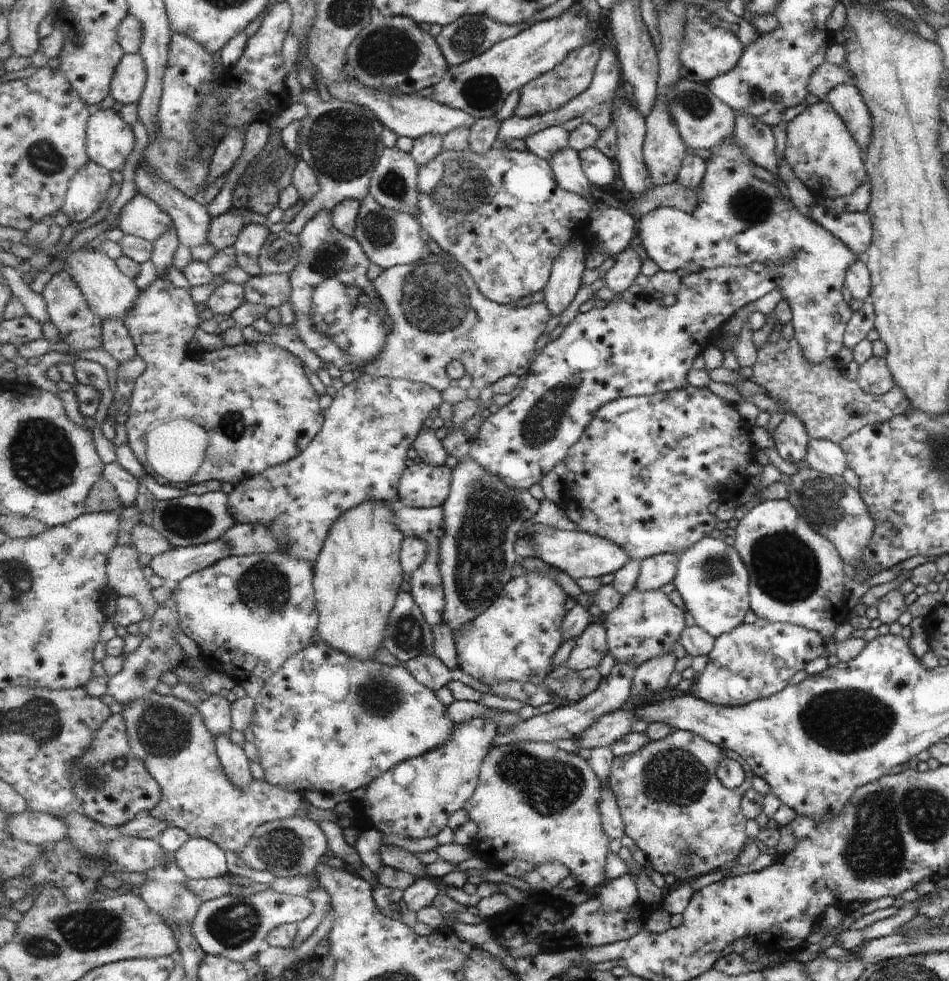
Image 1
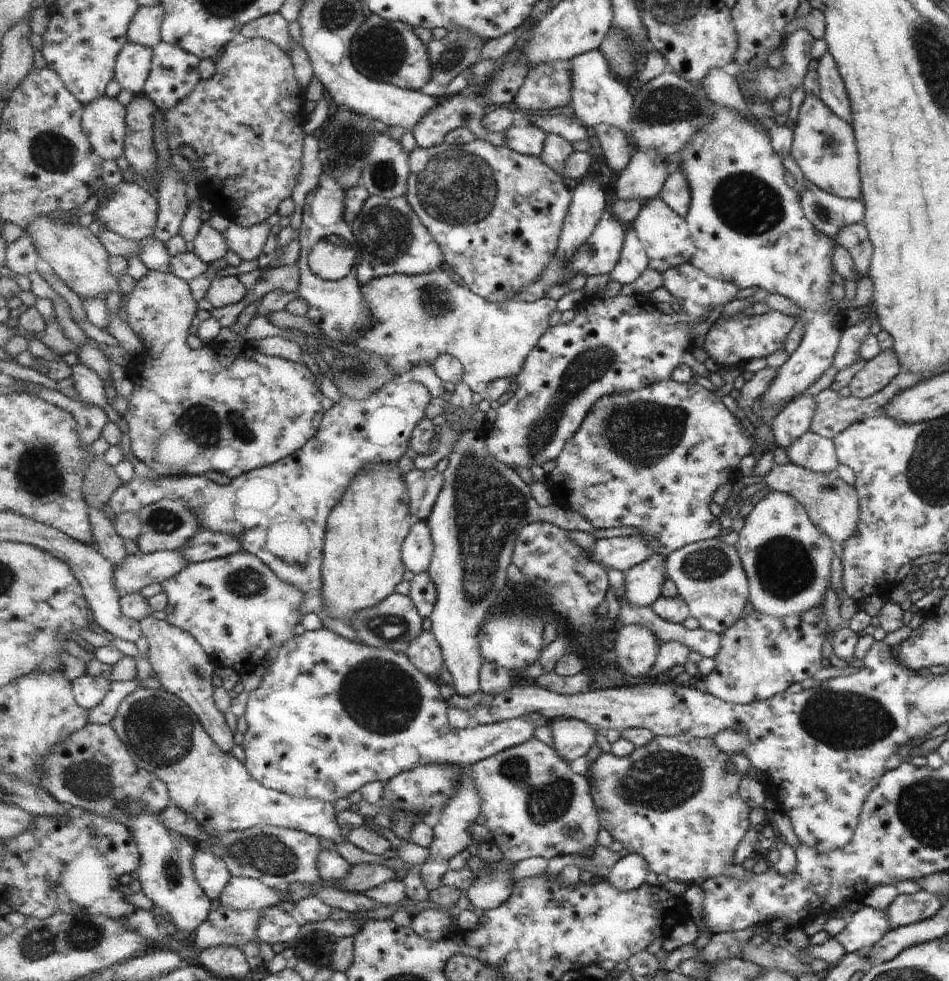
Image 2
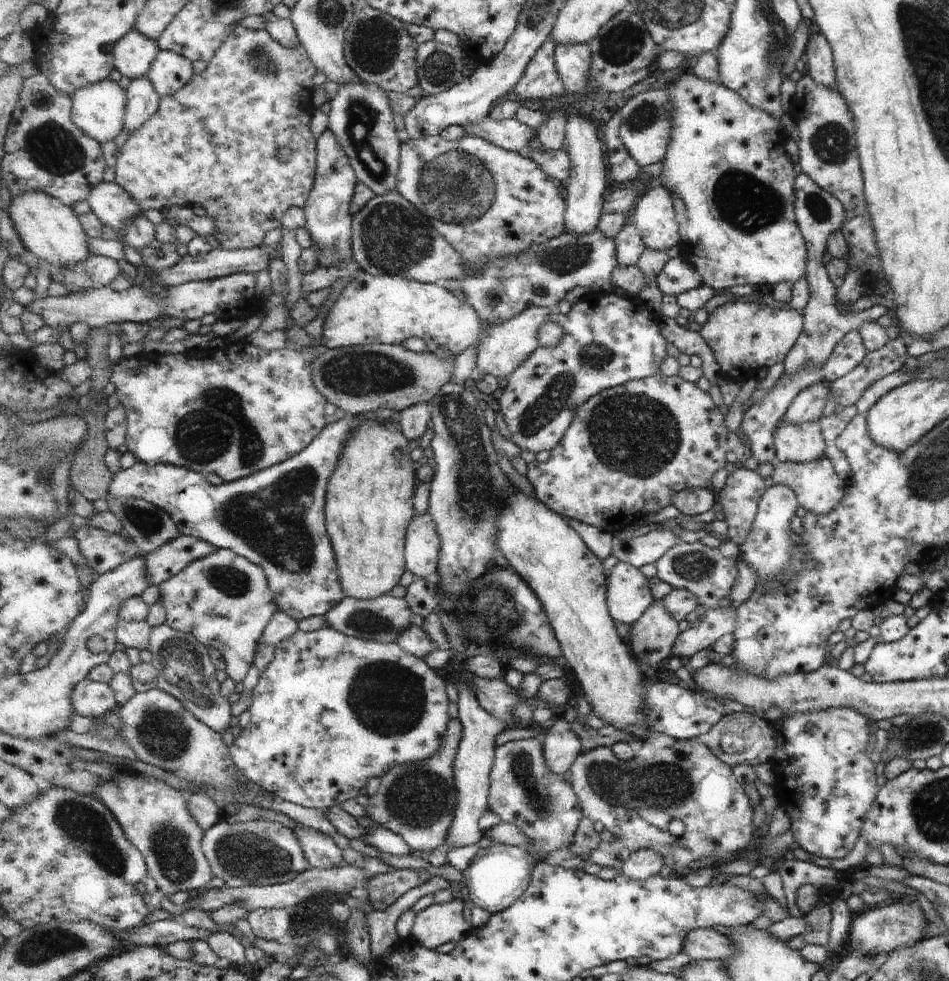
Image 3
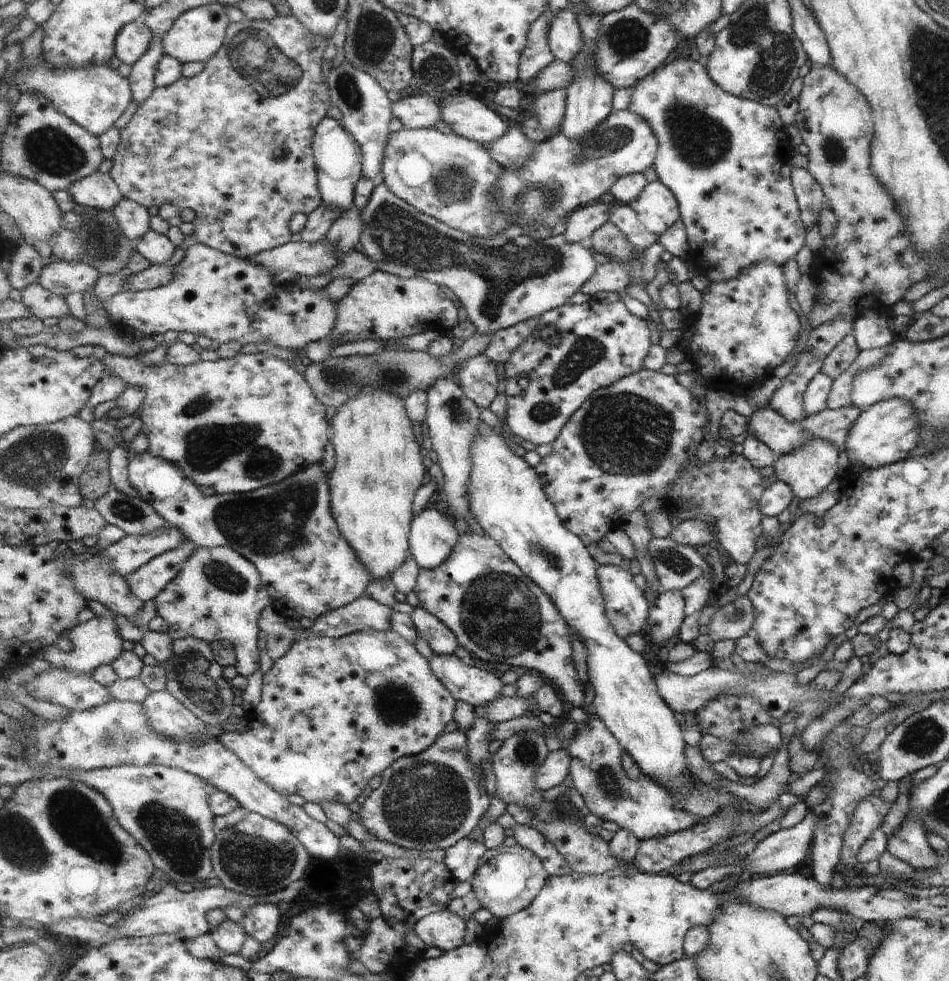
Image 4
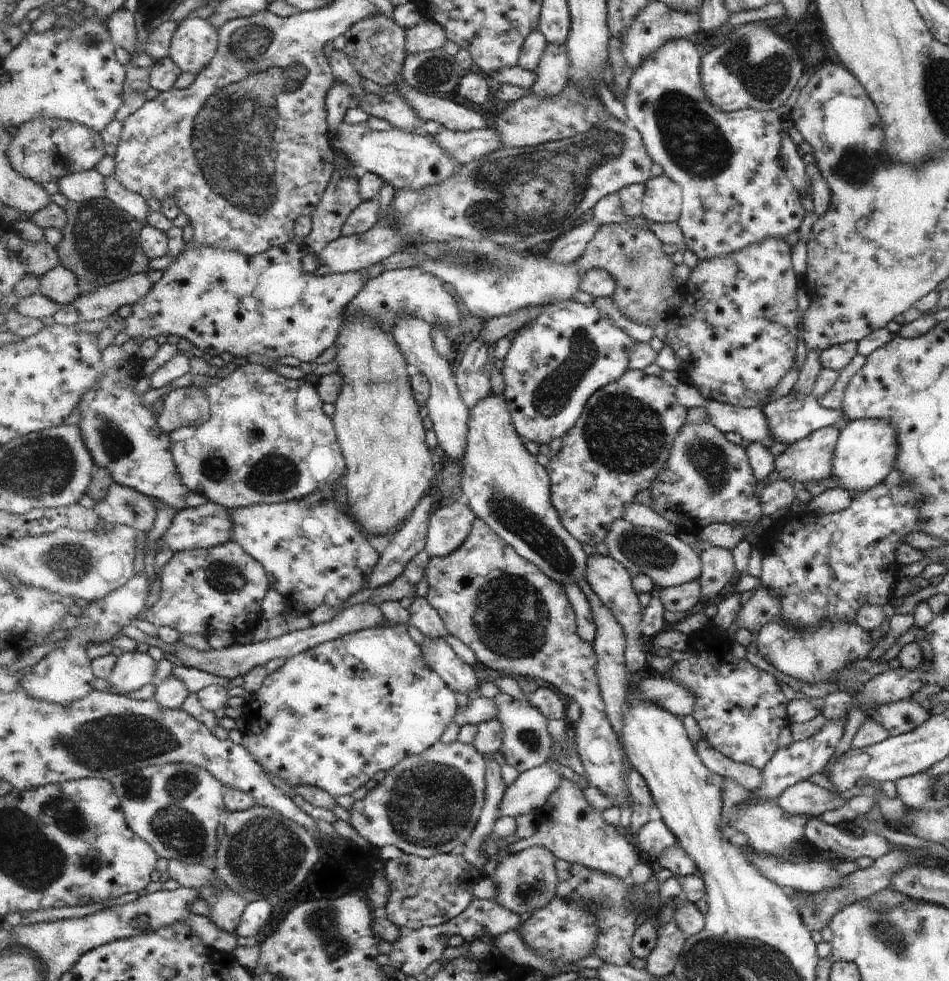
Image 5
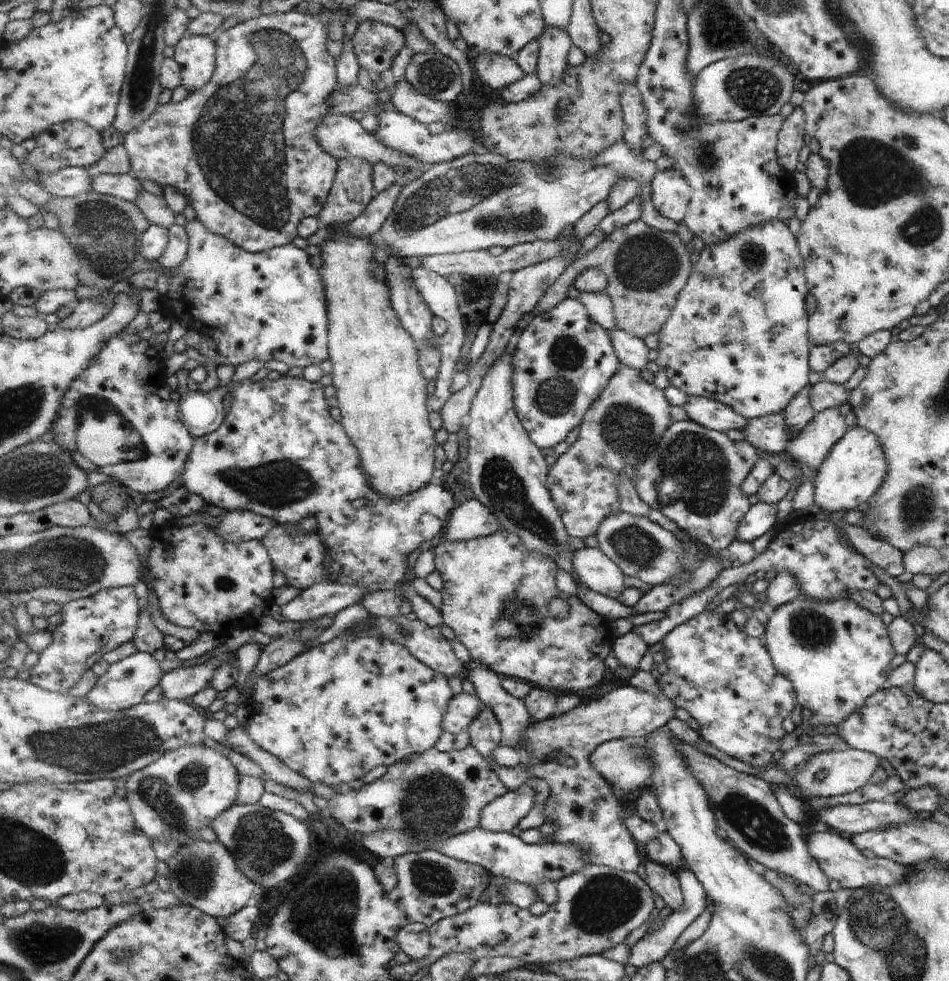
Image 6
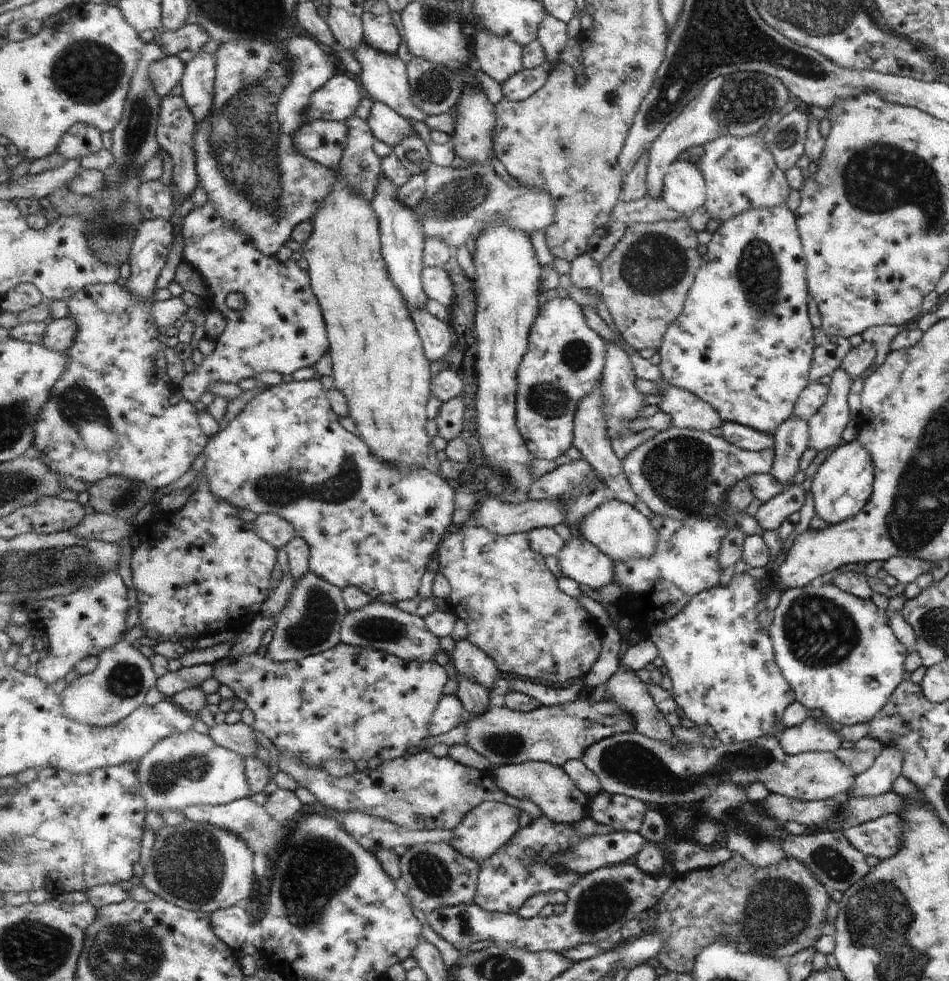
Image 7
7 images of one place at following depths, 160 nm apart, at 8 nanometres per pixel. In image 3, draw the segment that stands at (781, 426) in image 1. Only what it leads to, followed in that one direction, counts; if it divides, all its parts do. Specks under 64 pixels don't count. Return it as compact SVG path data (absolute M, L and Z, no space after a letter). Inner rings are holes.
M821 380L802 388L790 402L782 422L798 425L819 418L829 400L828 392L829 386L825 386L825 382Z

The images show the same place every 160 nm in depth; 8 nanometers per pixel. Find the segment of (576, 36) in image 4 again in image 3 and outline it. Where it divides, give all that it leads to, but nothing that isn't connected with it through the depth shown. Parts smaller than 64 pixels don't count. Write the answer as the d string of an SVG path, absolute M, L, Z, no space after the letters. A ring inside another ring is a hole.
M588 43L556 45L556 65L567 92L587 91L590 95L595 94L595 91L588 89L591 57Z

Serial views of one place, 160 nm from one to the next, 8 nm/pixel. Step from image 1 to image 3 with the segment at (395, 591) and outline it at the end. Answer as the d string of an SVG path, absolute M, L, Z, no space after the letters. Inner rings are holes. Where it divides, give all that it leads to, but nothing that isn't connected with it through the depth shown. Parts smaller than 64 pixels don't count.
M373 418L365 421L362 425L352 430L352 435L346 440L346 445L343 445L342 456L339 459L337 468L328 482L326 494L326 525L331 542L334 544L342 585L349 597L363 600L386 595L387 592L391 592L397 584L400 584L401 577L405 574L405 571L408 570L406 567L406 532L409 530L411 521L414 520L414 516L417 514L414 505L414 496L419 484L417 465L411 460L409 441L410 440L398 429L395 423L380 423Z

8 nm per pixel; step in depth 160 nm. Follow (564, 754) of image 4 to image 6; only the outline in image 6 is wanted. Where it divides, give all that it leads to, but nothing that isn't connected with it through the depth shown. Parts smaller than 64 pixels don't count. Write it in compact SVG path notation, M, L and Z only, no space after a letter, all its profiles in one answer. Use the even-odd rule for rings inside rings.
M523 784L517 790L508 792L482 810L479 828L492 833L509 833L535 806L535 790L530 784Z

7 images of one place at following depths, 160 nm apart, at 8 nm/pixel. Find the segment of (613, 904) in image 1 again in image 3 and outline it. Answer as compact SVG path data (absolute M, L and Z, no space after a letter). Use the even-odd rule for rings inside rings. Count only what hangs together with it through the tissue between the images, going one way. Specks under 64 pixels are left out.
M643 849L633 852L620 873L627 875L630 879L646 881L648 878L658 875L665 864L665 857L658 850Z

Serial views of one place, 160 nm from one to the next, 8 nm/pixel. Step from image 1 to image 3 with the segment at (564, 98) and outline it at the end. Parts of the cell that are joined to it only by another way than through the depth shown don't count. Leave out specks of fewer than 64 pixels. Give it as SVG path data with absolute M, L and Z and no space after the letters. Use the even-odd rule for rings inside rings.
M549 35L543 46L533 55L524 75L514 86L513 95L520 101L549 100L567 93L556 65L556 45L556 40Z

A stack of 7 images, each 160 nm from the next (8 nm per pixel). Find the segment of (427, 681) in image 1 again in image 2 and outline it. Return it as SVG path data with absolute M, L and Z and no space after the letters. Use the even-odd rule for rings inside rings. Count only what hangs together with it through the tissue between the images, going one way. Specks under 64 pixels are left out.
M432 630L423 631L417 638L413 639L406 655L426 675L439 680L439 670L443 666L444 656L441 645Z

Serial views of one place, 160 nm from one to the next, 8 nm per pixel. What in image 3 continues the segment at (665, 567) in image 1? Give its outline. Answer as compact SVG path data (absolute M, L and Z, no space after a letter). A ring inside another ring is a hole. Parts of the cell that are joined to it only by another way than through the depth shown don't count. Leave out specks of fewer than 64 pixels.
M619 562L607 578L608 606L614 620L631 626L657 601L650 589L651 579L631 563Z

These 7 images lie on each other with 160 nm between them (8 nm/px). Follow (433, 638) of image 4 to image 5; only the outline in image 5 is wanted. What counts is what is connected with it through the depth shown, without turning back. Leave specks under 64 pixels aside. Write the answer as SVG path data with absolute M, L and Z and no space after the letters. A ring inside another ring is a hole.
M415 596L409 605L409 624L425 637L444 639L448 634L446 622L427 597Z

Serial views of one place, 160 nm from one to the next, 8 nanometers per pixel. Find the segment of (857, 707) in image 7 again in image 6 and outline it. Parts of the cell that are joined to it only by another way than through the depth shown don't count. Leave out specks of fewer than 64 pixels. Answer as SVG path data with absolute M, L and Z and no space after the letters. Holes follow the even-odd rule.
M799 593L793 600L771 609L768 616L765 641L771 658L775 658L775 666L779 666L779 670L783 670L783 674L787 674L791 682L795 682L796 703L802 710L807 709L810 713L810 719L787 733L787 738L780 742L781 753L790 750L799 742L798 737L805 728L819 724L837 726L851 713L862 709L866 705L867 697L887 687L886 678L892 670L889 660L895 655L887 629L881 623L880 617L867 612L856 602L845 598L818 601Z

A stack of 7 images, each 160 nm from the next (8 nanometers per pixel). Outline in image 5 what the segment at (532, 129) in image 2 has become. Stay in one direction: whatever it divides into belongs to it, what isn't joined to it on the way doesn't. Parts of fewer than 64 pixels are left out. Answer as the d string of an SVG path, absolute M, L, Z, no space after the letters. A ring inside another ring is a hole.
M405 83L396 89L420 119L439 122L453 132L487 128L485 116L473 108L439 98L435 94L421 92Z

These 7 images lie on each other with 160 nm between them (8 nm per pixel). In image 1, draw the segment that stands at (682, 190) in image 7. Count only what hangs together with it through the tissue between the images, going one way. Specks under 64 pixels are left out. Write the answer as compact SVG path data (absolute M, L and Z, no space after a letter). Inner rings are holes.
M661 207L637 220L637 241L642 243L648 256L661 267L661 271L676 272L685 265L697 250L694 238L698 233L698 221L685 211L673 207Z

